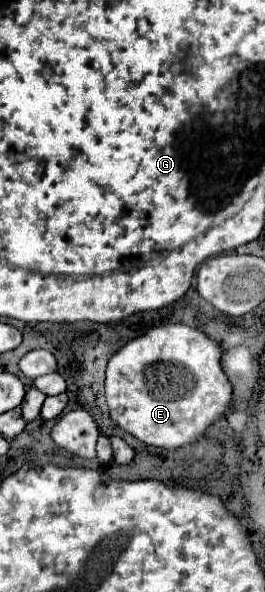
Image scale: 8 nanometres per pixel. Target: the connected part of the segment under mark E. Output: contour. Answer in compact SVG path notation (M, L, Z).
M182 323L154 327L146 335L132 339L118 353L114 353L106 367L104 391L114 423L142 443L162 449L178 449L182 445L194 443L200 435L204 435L206 427L228 409L232 399L232 387L220 367L218 343L208 339L200 329L192 329Z

